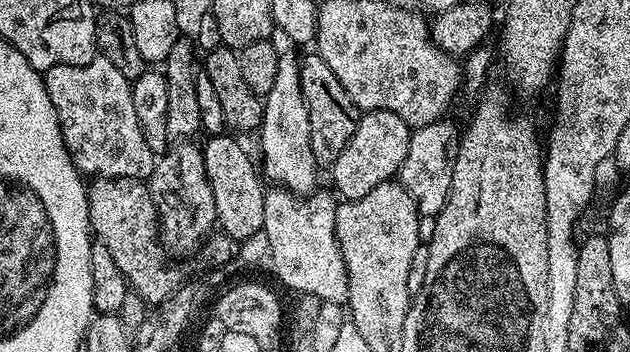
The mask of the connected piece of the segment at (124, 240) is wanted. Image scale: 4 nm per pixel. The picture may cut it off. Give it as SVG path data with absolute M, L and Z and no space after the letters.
M119 177L116 179L97 179L88 186L89 195L89 227L92 236L111 253L119 271L125 276L128 288L138 293L146 306L152 307L163 303L182 284L183 277L173 265L168 265L167 254L161 248L157 208L149 194L149 186L144 180L135 177Z

